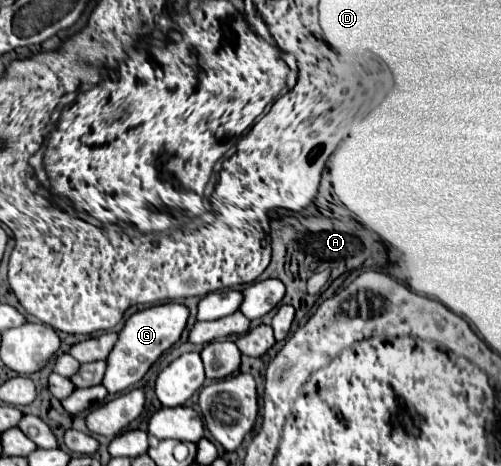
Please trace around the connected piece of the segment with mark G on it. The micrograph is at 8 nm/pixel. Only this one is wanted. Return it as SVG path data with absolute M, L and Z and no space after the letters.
M165 303L165 305L153 305L147 309L141 309L125 321L121 331L117 333L117 341L111 353L107 355L107 369L101 381L101 385L109 391L109 395L115 395L135 385L147 373L151 363L157 361L157 357L165 353L181 337L185 323L187 323L187 315L189 311L185 305Z

